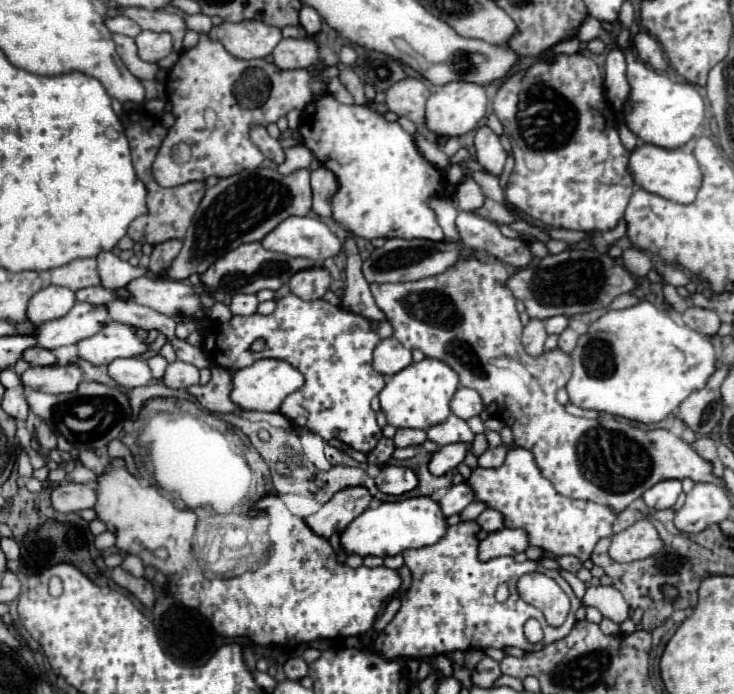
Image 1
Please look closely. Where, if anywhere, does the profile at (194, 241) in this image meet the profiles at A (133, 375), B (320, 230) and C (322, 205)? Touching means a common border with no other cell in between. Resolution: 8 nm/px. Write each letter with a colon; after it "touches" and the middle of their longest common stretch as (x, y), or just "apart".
A: apart
B: touches (282, 221)
C: touches (312, 202)

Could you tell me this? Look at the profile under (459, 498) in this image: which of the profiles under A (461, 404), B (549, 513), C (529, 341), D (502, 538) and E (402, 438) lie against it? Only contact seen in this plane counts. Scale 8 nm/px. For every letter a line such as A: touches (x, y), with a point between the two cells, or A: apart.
A: apart
B: touches (471, 489)
C: apart
D: apart
E: apart

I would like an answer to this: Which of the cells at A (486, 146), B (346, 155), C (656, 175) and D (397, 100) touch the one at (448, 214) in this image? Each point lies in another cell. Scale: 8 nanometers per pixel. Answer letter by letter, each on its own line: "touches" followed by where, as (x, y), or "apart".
A: apart
B: touches (436, 215)
C: apart
D: apart

